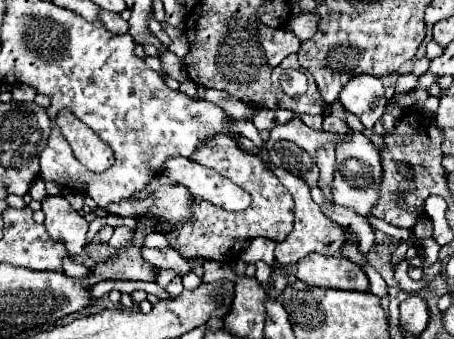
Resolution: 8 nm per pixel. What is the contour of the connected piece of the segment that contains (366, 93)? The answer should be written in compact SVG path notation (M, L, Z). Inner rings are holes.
M356 75L350 79L340 91L340 101L344 109L354 113L364 123L366 129L374 127L388 103L382 81L372 75Z

